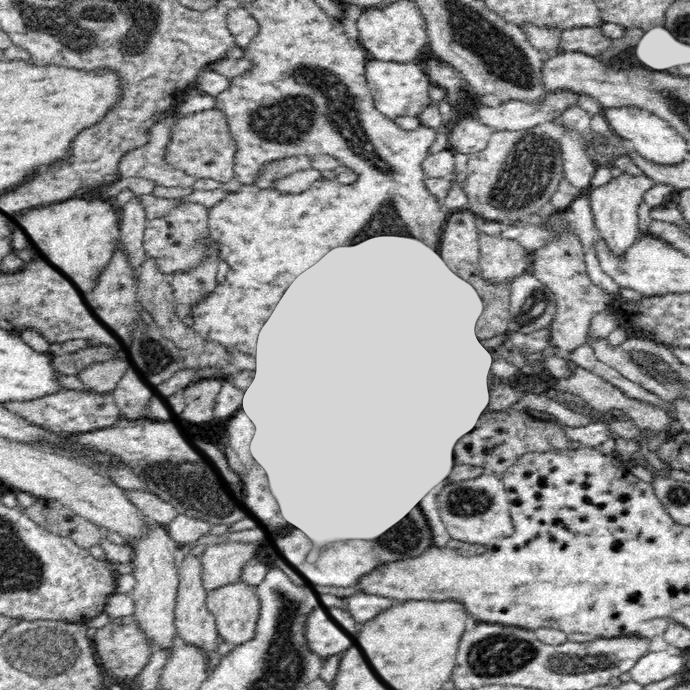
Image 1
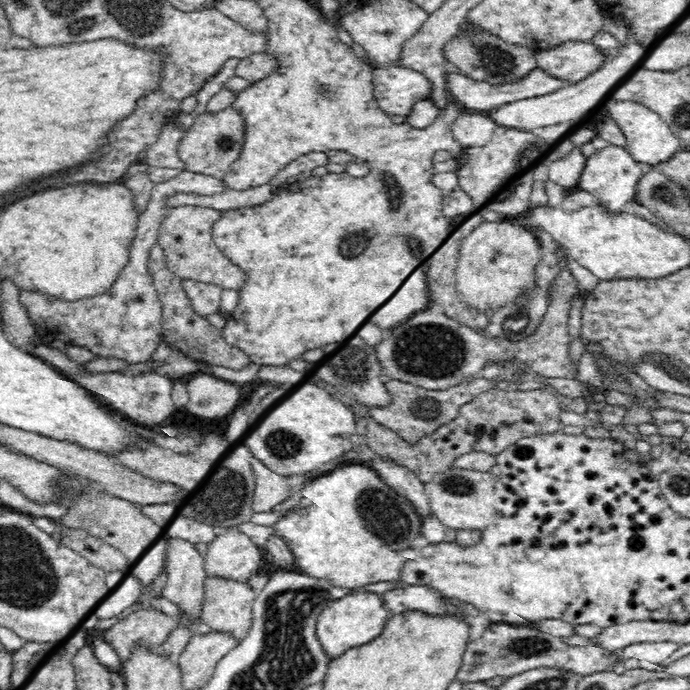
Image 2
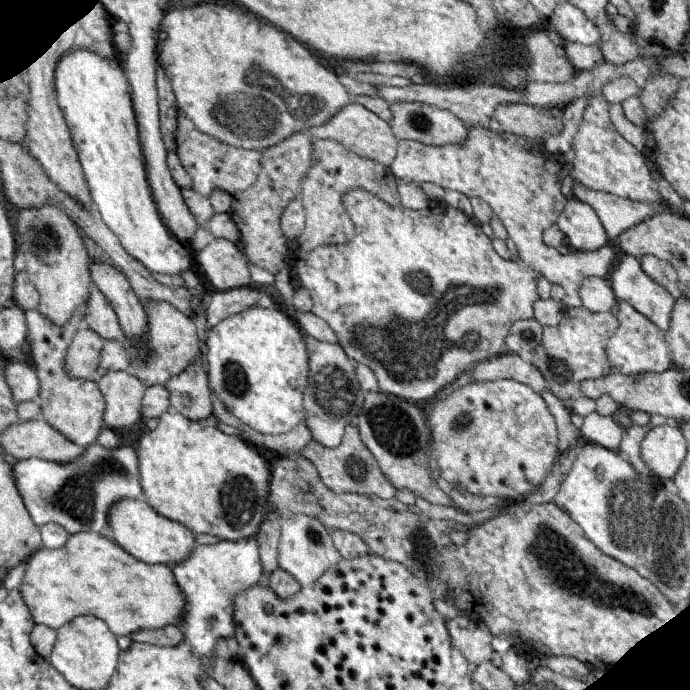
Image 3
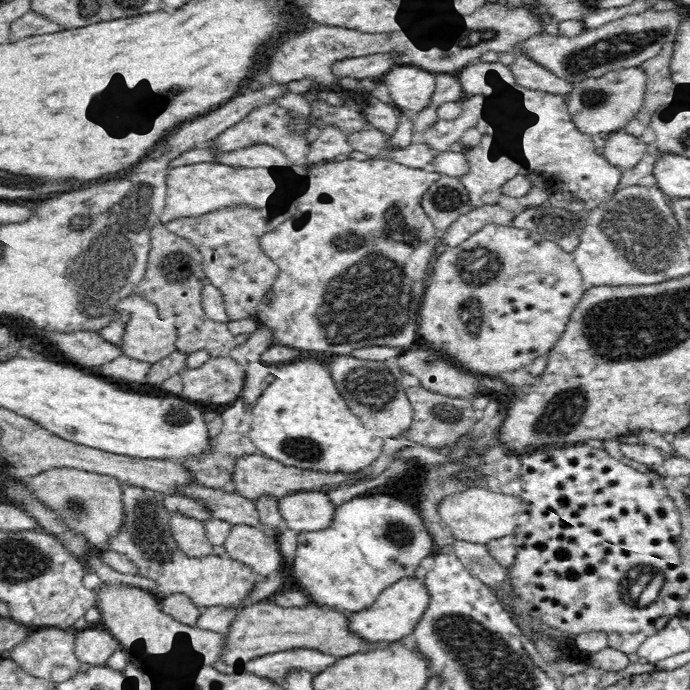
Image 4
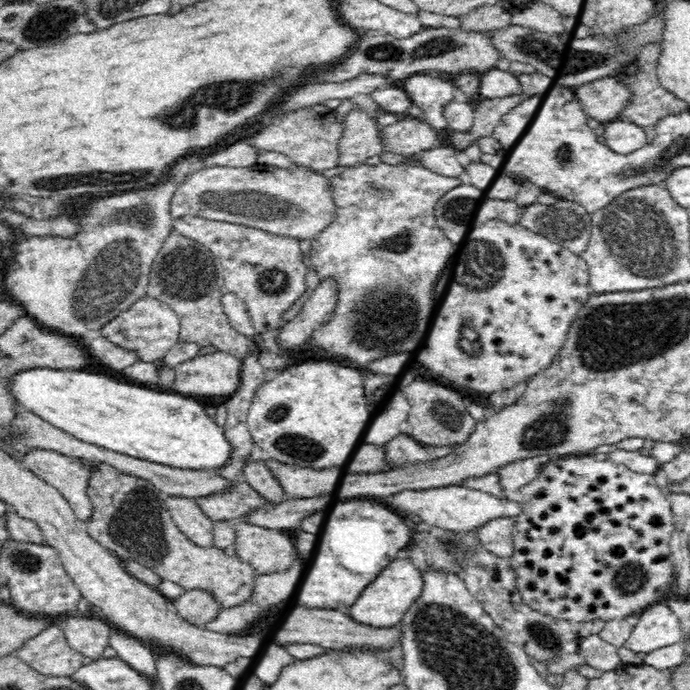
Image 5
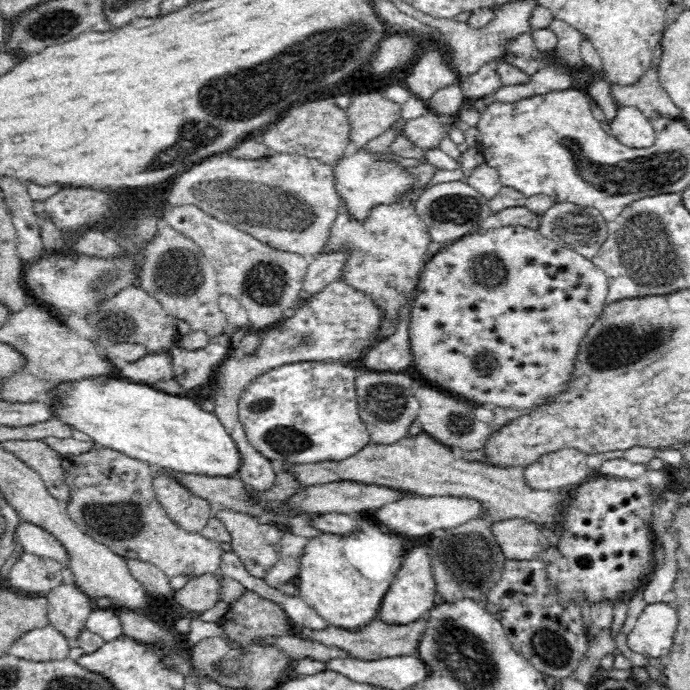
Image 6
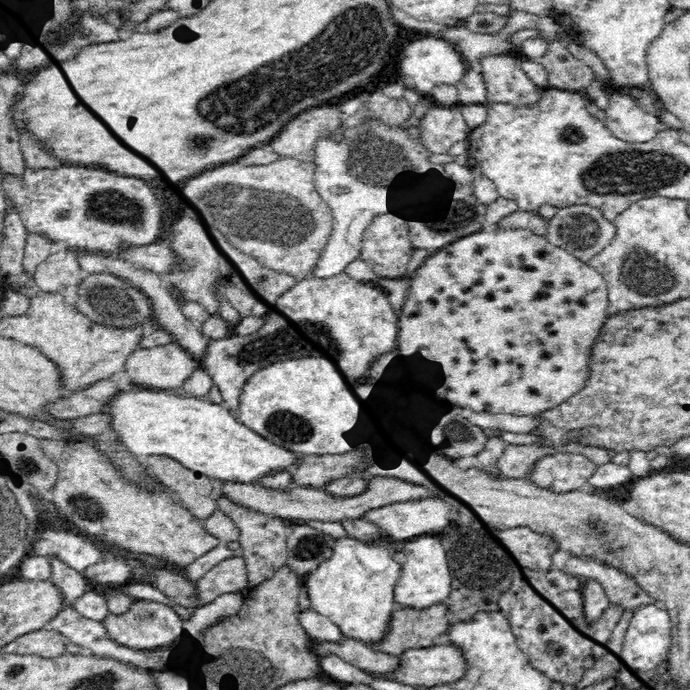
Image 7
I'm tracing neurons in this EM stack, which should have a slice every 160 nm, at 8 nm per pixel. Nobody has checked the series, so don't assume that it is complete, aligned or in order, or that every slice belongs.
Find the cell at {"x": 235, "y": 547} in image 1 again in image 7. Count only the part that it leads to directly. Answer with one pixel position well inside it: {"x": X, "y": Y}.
{"x": 263, "y": 542}

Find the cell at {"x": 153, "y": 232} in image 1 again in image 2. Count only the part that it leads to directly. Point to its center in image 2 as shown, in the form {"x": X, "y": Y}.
{"x": 185, "y": 237}

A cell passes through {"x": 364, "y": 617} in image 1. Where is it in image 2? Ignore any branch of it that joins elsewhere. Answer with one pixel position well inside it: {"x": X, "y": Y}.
{"x": 421, "y": 599}

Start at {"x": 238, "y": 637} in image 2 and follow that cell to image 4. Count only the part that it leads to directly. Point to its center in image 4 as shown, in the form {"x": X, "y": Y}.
{"x": 216, "y": 581}

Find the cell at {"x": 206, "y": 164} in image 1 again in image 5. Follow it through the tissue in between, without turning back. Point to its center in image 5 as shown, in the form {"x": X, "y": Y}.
{"x": 310, "y": 138}

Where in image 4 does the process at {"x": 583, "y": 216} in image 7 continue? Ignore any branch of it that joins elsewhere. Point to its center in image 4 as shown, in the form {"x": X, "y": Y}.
{"x": 560, "y": 225}

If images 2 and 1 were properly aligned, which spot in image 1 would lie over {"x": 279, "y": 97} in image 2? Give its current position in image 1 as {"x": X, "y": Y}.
{"x": 281, "y": 99}

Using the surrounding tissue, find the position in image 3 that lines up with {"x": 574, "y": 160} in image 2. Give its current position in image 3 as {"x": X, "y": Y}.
{"x": 636, "y": 419}

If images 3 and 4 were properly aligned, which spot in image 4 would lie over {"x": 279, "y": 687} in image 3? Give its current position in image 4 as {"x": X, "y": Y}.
{"x": 569, "y": 622}

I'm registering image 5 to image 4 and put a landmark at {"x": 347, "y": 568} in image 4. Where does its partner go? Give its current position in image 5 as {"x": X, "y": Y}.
{"x": 325, "y": 557}

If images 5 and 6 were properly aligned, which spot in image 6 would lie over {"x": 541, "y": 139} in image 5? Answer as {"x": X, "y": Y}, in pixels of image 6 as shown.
{"x": 552, "y": 144}

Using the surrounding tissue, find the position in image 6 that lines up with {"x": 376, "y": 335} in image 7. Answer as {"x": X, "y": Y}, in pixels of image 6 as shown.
{"x": 382, "y": 329}

